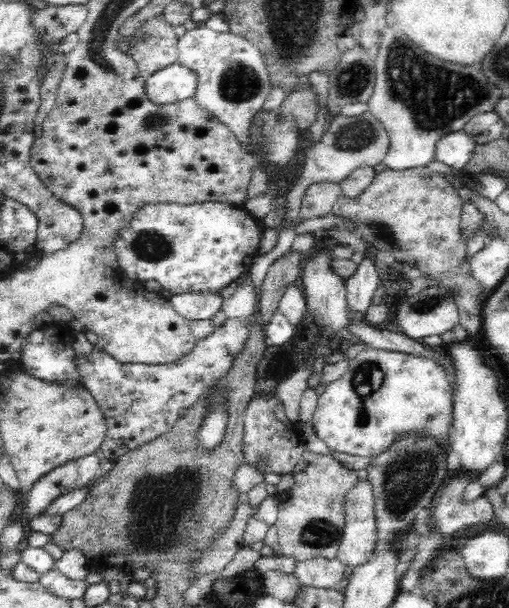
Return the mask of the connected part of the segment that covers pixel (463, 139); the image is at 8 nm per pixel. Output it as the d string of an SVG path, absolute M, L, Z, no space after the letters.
M456 131L438 139L434 149L434 159L461 173L472 158L477 145L466 131Z

